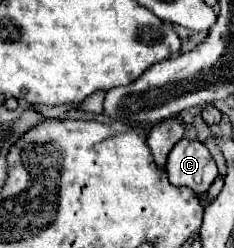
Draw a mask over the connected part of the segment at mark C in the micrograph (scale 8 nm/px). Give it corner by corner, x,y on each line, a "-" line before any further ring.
180,140
168,154
168,178
174,186
188,186
196,194
206,192
218,176
216,162
212,160
206,144
200,140

